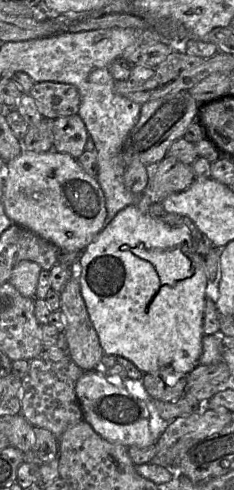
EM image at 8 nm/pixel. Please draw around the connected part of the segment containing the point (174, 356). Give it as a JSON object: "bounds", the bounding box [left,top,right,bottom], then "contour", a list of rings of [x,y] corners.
{"bounds":[79,192,215,379],"contour":[[[145,192],[138,197],[137,203],[120,210],[115,217],[104,226],[95,239],[79,256],[79,285],[90,320],[98,335],[103,352],[108,355],[120,356],[131,361],[143,374],[152,373],[164,379],[174,379],[187,376],[198,364],[202,354],[203,312],[206,298],[208,278],[205,272],[205,260],[209,252],[215,248],[212,241],[202,233],[186,216],[165,213],[161,217],[153,217],[147,212],[149,205]]]}

